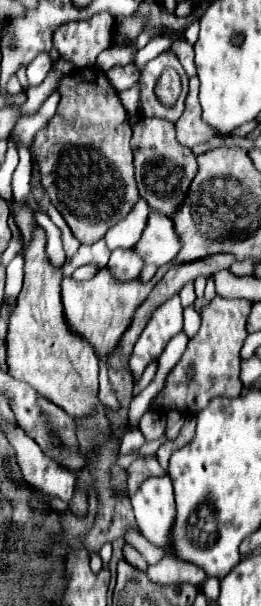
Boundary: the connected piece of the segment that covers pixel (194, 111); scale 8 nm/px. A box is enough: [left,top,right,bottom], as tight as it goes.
[176,78,214,148]

